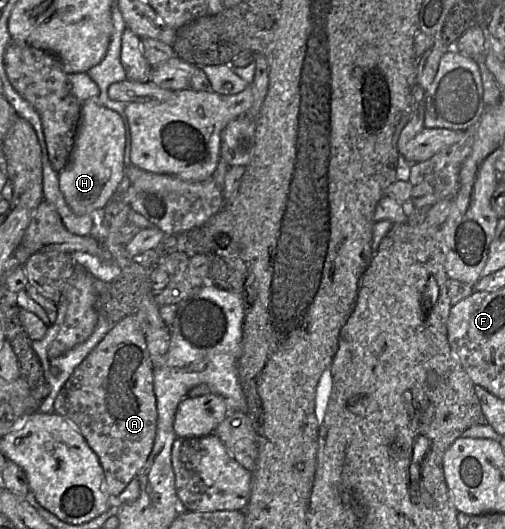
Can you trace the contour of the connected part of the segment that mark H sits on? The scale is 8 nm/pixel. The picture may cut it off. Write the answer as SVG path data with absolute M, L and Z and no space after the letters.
M98 97L82 103L75 142L69 160L59 172L59 187L70 209L76 215L99 214L115 197L125 176L125 128L120 115L98 103Z

